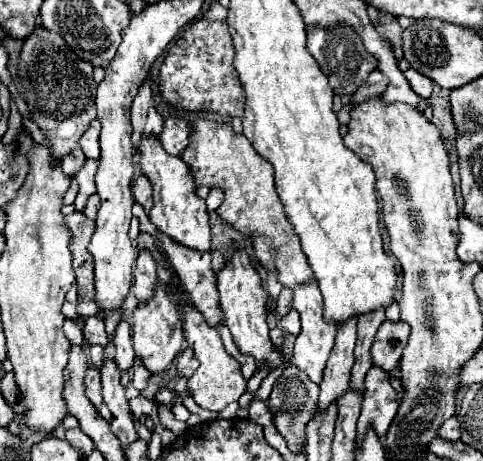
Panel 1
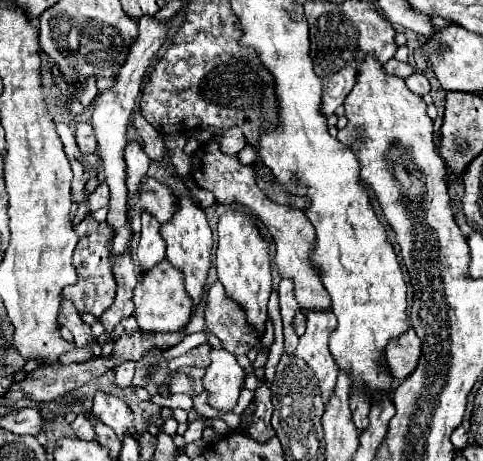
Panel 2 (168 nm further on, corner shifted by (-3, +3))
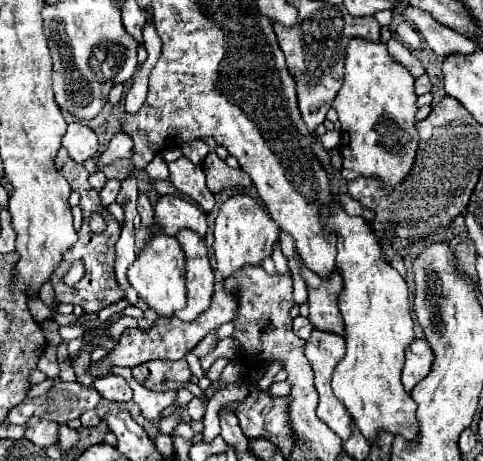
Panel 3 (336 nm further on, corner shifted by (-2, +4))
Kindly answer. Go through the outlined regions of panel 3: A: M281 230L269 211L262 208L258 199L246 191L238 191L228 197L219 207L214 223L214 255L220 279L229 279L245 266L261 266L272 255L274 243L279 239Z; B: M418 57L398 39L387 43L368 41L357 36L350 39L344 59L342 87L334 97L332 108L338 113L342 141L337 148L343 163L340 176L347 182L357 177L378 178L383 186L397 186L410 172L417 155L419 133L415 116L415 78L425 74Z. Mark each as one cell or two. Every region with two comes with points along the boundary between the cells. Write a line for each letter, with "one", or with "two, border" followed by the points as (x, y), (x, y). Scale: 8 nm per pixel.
A: one
B: two, border (385, 44), (388, 52), (414, 78)

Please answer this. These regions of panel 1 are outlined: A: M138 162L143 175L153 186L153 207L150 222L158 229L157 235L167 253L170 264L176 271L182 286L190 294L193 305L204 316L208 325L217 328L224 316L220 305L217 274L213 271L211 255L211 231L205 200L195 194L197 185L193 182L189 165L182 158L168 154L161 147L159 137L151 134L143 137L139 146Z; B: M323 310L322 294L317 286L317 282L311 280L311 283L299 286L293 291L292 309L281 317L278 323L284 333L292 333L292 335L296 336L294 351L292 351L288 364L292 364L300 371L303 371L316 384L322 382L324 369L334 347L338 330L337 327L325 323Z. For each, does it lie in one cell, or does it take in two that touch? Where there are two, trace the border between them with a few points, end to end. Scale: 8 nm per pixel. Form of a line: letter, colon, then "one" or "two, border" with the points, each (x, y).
A: two, border (158, 232), (160, 231), (179, 245), (202, 252), (210, 252)
B: two, border (292, 308), (297, 312), (300, 321), (300, 329), (296, 336)

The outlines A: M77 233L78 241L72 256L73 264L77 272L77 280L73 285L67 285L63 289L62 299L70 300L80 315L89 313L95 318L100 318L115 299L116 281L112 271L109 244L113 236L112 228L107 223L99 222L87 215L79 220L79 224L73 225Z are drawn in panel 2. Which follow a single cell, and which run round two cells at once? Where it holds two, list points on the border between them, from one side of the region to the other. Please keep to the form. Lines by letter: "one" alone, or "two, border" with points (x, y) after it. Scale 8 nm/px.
A: one

